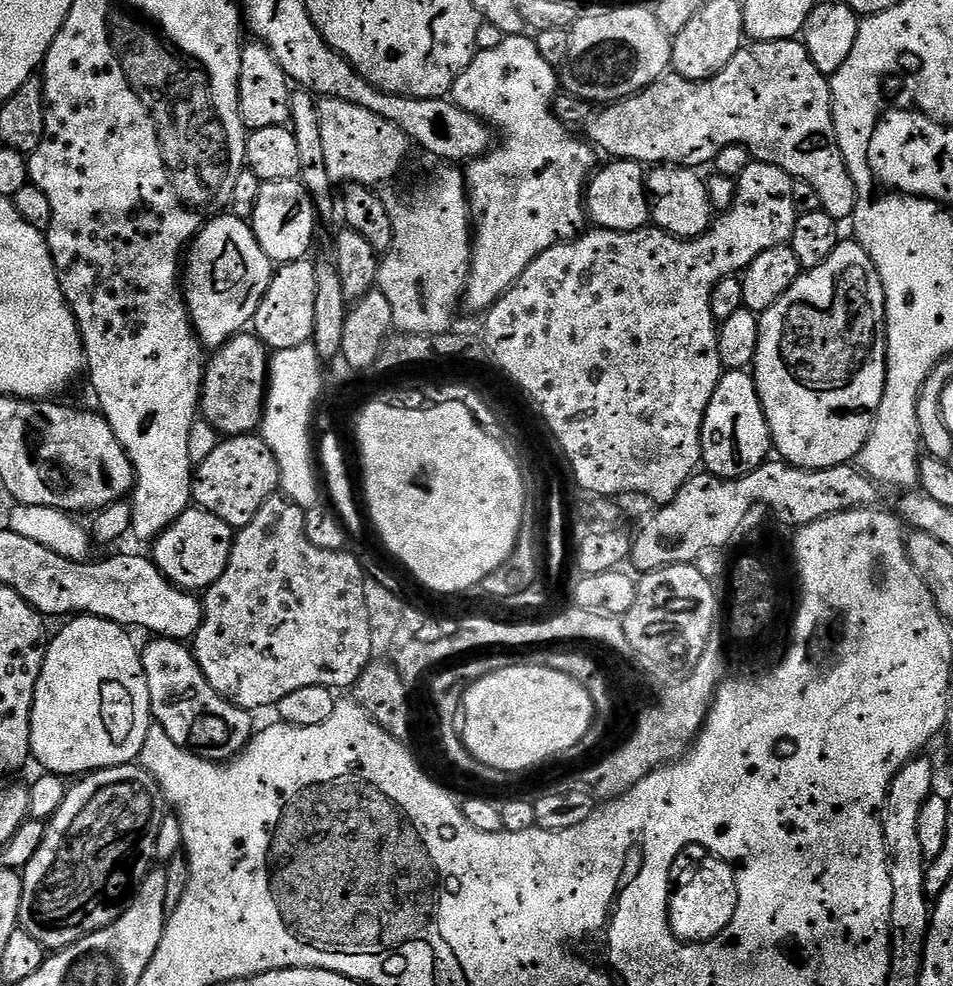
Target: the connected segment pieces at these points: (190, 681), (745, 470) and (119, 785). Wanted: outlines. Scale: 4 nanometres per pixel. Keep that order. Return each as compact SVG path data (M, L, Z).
M152 638L149 641L148 645L143 645L140 661L146 674L146 686L150 690L152 719L162 726L162 730L166 730L170 742L174 742L180 748L189 749L194 755L201 756L204 760L217 762L227 762L239 752L243 752L254 735L253 713L238 707L237 704L230 703L229 700L217 694L214 686L206 682L206 674L202 674L195 655L187 643L163 638Z
M733 368L721 375L718 386L714 390L714 398L710 398L710 406L704 412L702 422L702 464L709 473L720 476L724 480L737 480L749 475L764 461L769 459L773 451L772 435L760 394L756 389L756 378L751 371Z
M136 762L114 766L113 768L99 768L96 772L89 772L83 778L77 779L73 784L76 784L73 788L71 785L68 789L65 786L60 790L60 794L64 797L62 806L58 811L52 808L55 814L47 821L44 837L42 838L42 846L38 846L36 853L26 861L22 868L22 898L20 903L24 906L28 906L28 904L40 905L37 906L36 912L21 911L19 927L26 929L30 934L34 934L34 938L38 938L38 942L46 950L59 950L70 946L74 942L81 940L83 936L89 936L92 932L97 932L106 926L110 926L123 914L134 895L134 881L137 879L136 847L139 846L140 839L143 838L144 831L147 830L148 823L152 820L152 811L156 808L156 800L158 801L158 789L155 778Z

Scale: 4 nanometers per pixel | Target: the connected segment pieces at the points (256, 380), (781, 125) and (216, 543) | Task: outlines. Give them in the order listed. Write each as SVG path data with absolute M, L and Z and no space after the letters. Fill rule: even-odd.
M254 334L233 336L207 361L198 405L203 419L209 420L225 437L246 436L261 427L265 389L269 378L269 349Z
M799 39L761 40L759 42L745 43L744 47L738 50L738 54L734 54L734 58L730 58L728 65L714 78L709 80L687 80L675 74L665 74L659 76L653 84L646 86L642 91L635 92L633 96L628 96L625 100L617 100L601 108L604 109L601 112L599 109L592 119L587 122L586 130L588 130L588 133L586 133L586 136L603 155L605 152L608 158L633 160L645 166L678 164L682 168L699 169L701 167L700 164L711 165L715 161L716 155L722 150L726 150L735 144L742 144L759 163L778 166L786 175L792 177L793 181L800 182L800 180L805 180L816 191L816 196L820 199L819 207L832 215L837 222L851 221L856 215L858 194L854 186L854 178L846 166L846 158L840 149L840 143L836 137L834 118L832 117L832 85L829 77L823 76L818 70L818 66L814 66L806 46Z
M189 506L162 535L156 537L151 545L150 559L177 588L206 590L226 570L233 539L234 529L222 522L222 518L203 508Z

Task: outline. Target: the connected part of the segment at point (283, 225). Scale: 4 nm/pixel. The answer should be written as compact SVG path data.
M299 179L282 182L263 181L260 185L258 202L252 211L250 221L252 233L258 238L258 246L271 258L273 265L289 264L303 260L312 248L318 217L307 190Z

